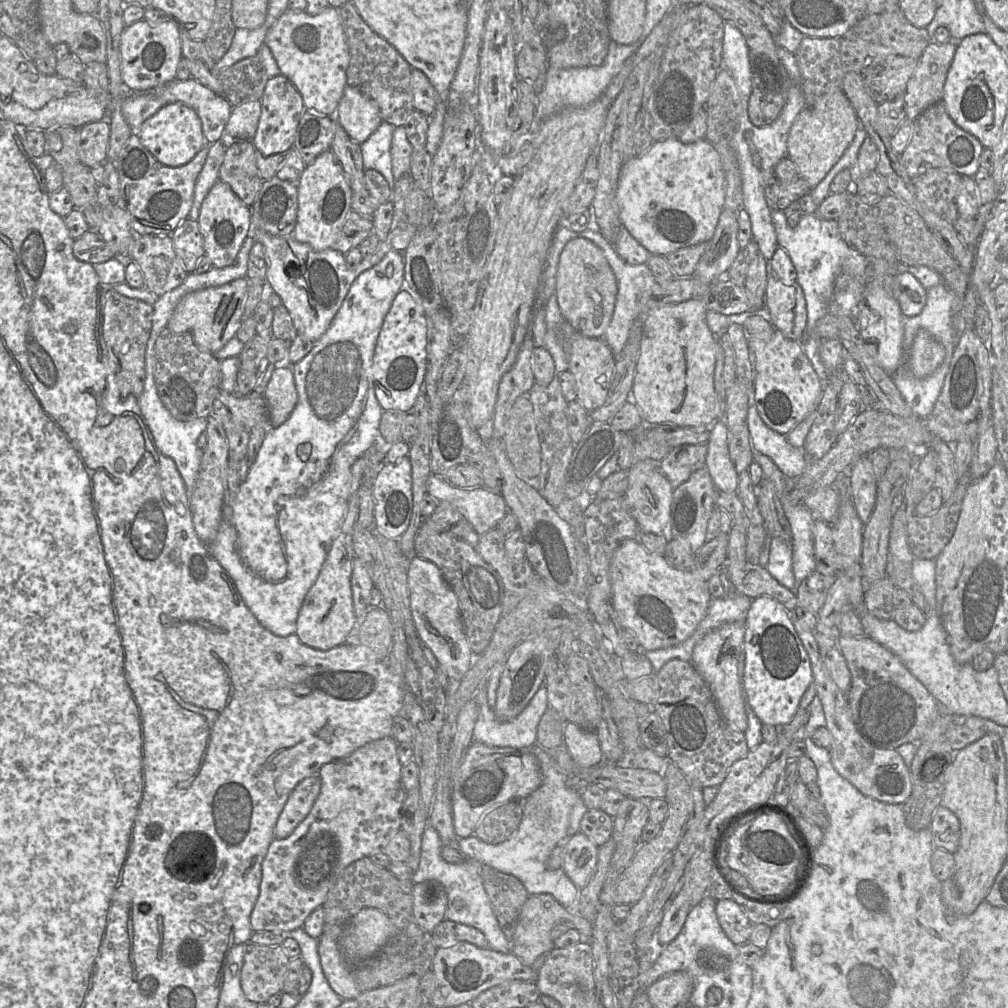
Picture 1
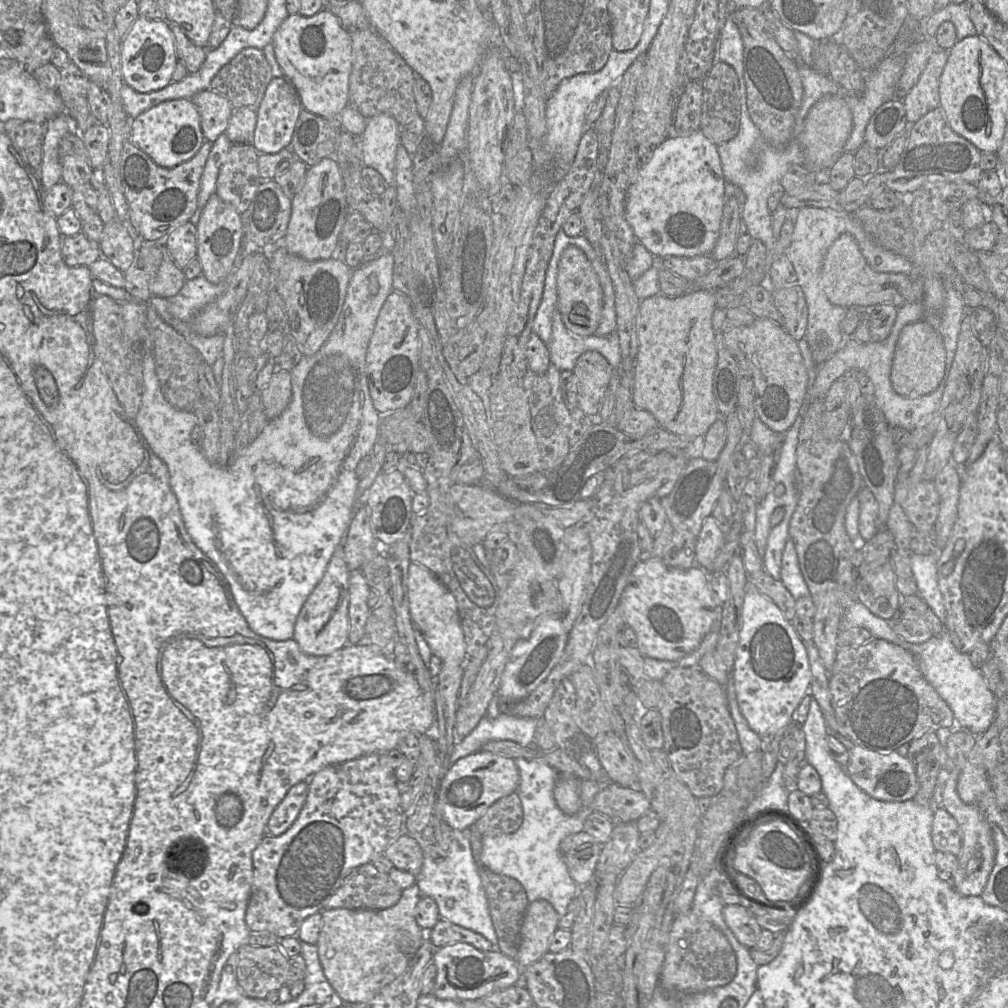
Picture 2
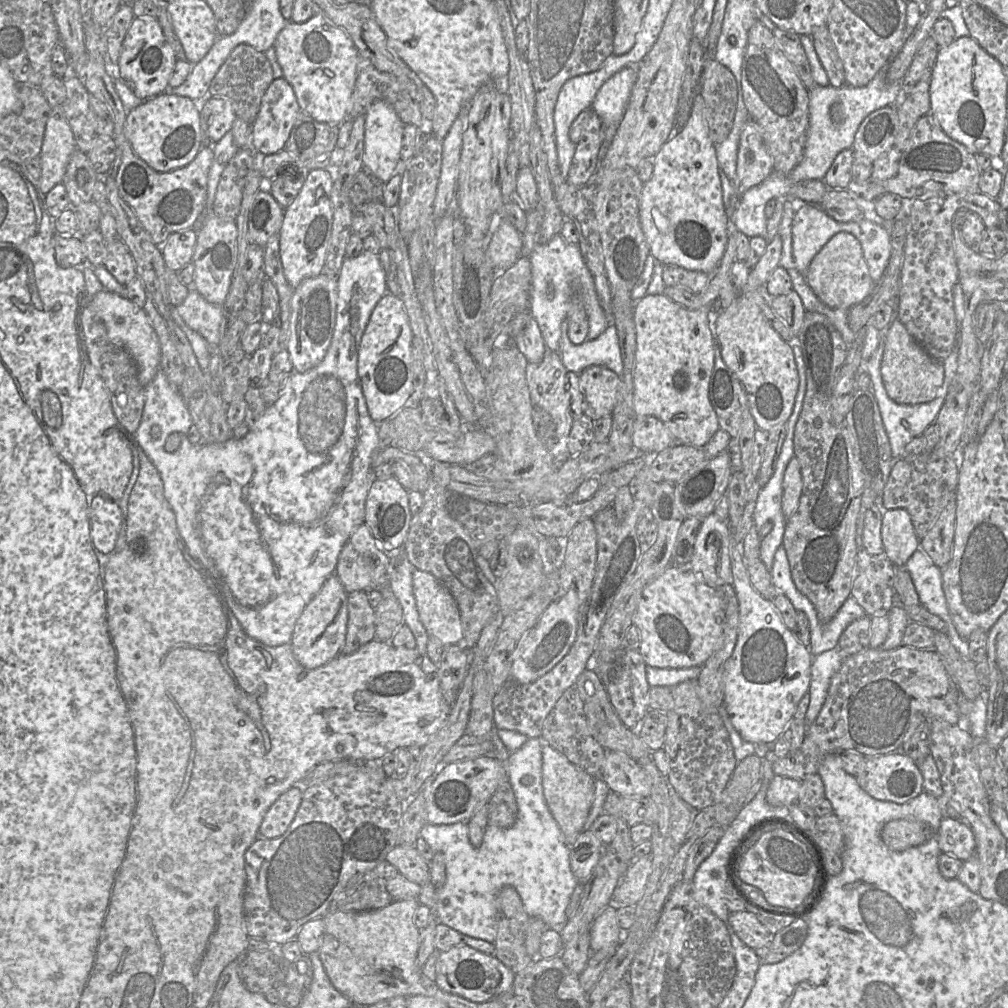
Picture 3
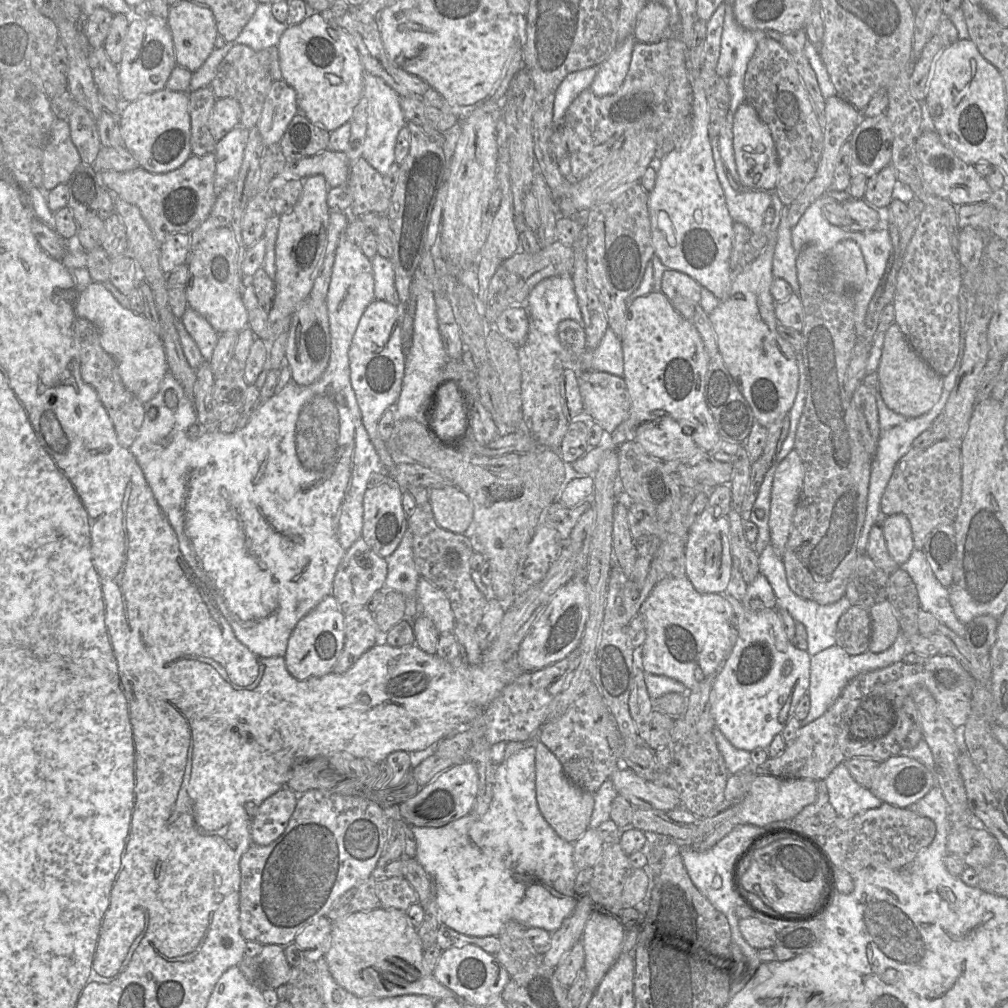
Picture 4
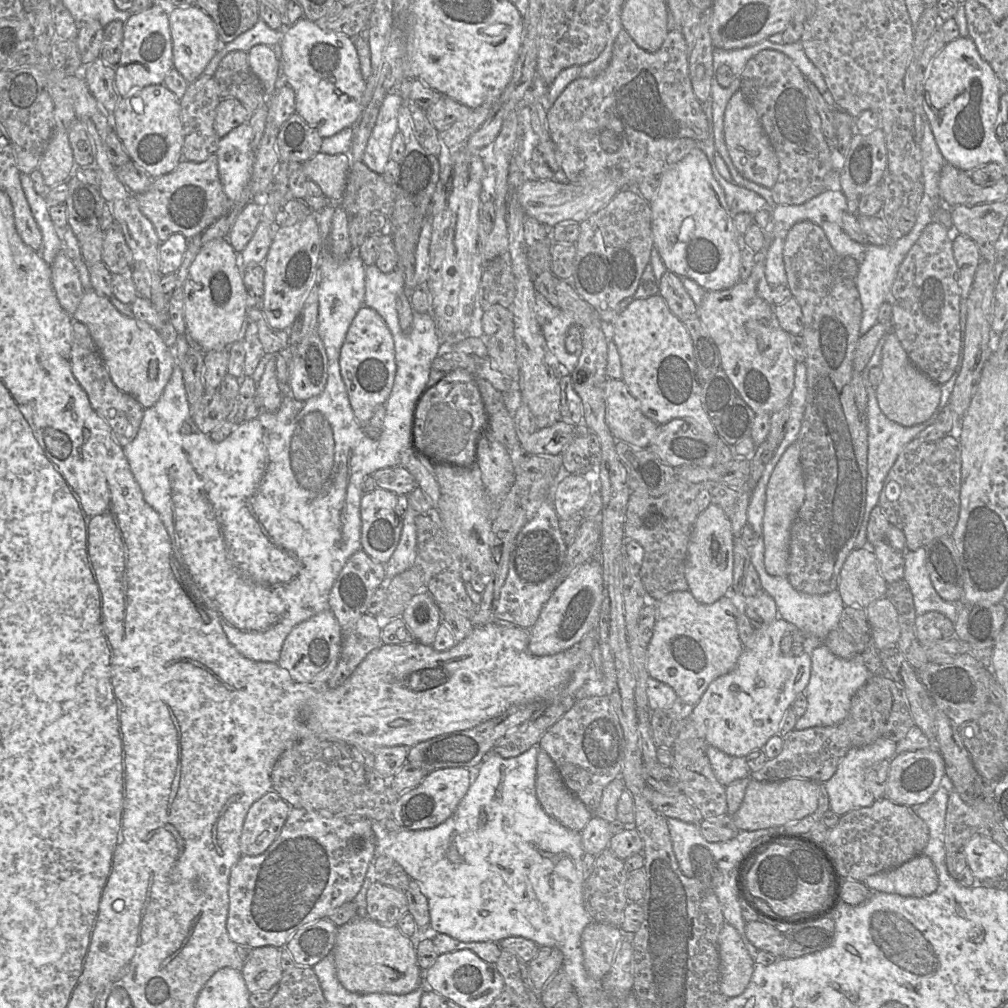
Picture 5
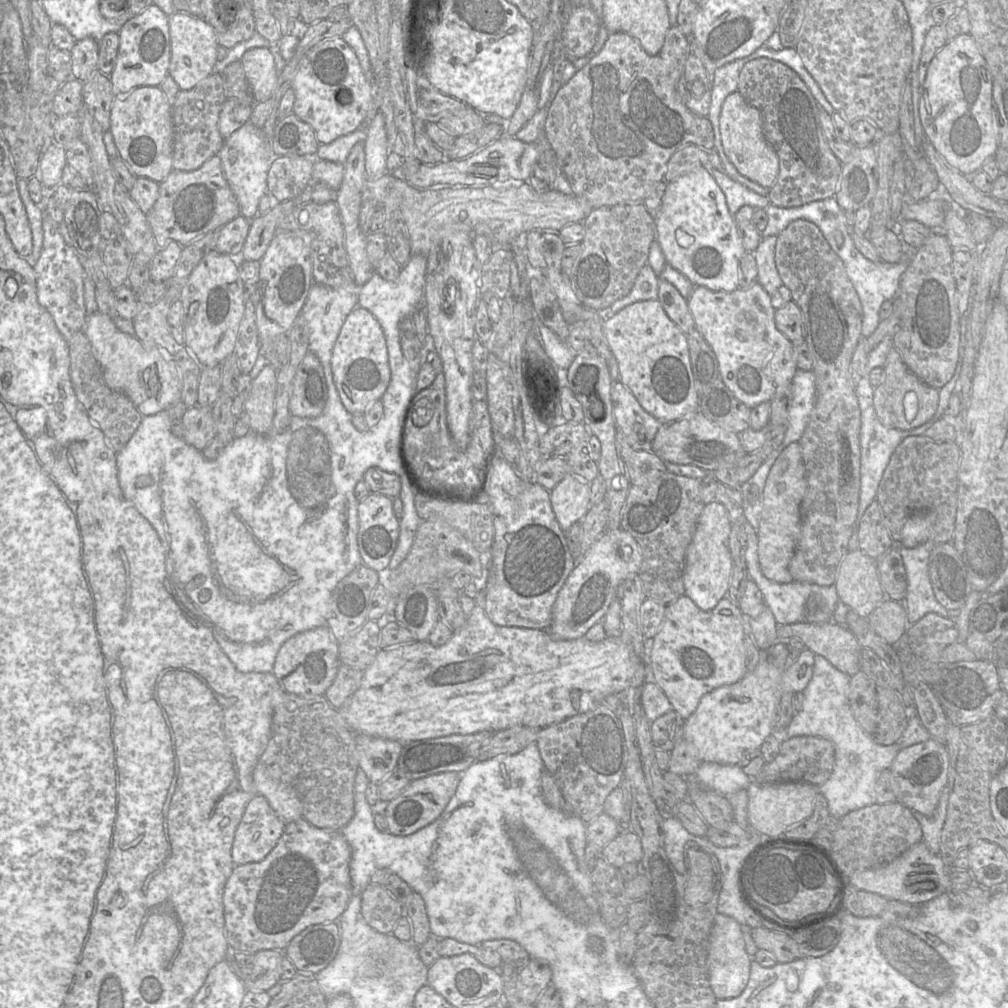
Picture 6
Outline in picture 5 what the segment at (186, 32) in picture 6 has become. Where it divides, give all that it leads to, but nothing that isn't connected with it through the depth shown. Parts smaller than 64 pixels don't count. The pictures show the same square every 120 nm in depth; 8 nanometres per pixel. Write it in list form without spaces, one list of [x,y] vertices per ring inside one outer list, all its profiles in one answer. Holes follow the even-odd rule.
[[[197,5],[168,8],[169,26],[173,46],[173,67],[189,83],[193,83],[204,72],[217,53],[218,34],[211,17]]]

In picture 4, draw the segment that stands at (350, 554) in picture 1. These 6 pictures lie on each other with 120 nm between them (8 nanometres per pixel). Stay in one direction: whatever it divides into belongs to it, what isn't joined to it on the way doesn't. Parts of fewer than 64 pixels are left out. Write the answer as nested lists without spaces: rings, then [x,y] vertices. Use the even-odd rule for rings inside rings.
[[[326,596],[314,609],[301,618],[288,639],[284,661],[288,672],[298,680],[322,677],[332,672],[345,644],[345,614],[336,598]]]

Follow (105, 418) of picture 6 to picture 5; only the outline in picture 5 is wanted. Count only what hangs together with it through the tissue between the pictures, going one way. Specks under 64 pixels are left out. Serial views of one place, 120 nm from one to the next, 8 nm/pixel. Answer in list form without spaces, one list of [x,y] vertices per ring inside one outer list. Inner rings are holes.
[[[78,321],[72,323],[70,363],[72,373],[86,392],[92,408],[110,426],[119,445],[127,446],[137,435],[144,416],[144,408],[132,395],[115,386],[87,326]]]

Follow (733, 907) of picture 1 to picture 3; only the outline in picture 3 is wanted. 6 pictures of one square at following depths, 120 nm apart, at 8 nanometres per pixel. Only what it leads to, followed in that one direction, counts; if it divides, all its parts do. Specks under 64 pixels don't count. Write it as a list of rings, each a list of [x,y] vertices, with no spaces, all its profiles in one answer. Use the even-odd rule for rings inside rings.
[[[731,912],[729,922],[738,937],[752,949],[758,949],[770,941],[772,934],[754,913]]]

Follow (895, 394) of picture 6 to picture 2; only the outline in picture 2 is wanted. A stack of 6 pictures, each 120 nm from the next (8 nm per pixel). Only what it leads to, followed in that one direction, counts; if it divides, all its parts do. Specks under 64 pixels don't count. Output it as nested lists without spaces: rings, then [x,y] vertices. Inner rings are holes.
[[[925,320],[905,325],[900,331],[891,369],[891,383],[896,393],[917,398],[934,391],[945,374],[946,351],[943,337]]]

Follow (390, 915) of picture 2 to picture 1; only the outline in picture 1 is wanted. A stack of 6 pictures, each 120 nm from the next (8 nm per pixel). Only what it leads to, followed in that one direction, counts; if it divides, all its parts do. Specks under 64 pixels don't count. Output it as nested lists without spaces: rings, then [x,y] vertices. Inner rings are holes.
[[[363,908],[354,915],[346,927],[325,926],[318,939],[318,954],[323,973],[333,991],[344,1000],[354,999],[361,991],[352,975],[352,961],[364,961],[379,953],[390,941],[394,925],[390,918],[375,908]]]

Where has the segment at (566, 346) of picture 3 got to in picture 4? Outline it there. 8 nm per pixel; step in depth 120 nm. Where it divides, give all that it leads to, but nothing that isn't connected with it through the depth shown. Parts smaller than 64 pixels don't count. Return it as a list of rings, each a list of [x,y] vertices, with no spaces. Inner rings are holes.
[[[608,327],[600,344],[594,350],[586,350],[580,358],[582,371],[607,372],[623,377],[623,352],[621,340]]]

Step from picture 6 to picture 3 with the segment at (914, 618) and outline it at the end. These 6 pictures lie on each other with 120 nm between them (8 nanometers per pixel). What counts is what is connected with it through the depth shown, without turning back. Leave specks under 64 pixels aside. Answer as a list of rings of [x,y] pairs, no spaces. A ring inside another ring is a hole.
[[[920,547],[904,567],[911,576],[920,604],[931,614],[940,617],[946,626],[956,631],[943,590],[942,569],[937,567]]]

